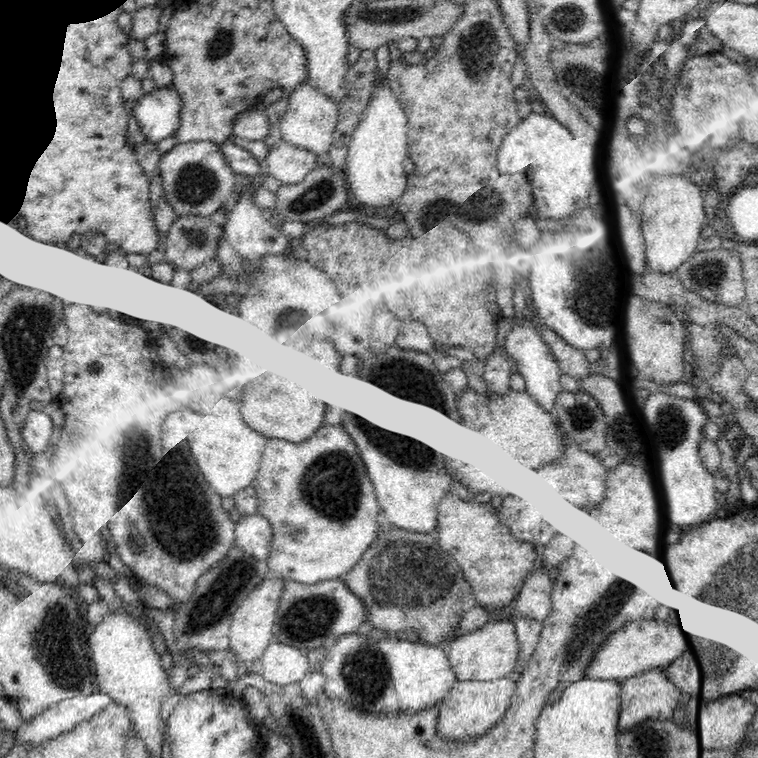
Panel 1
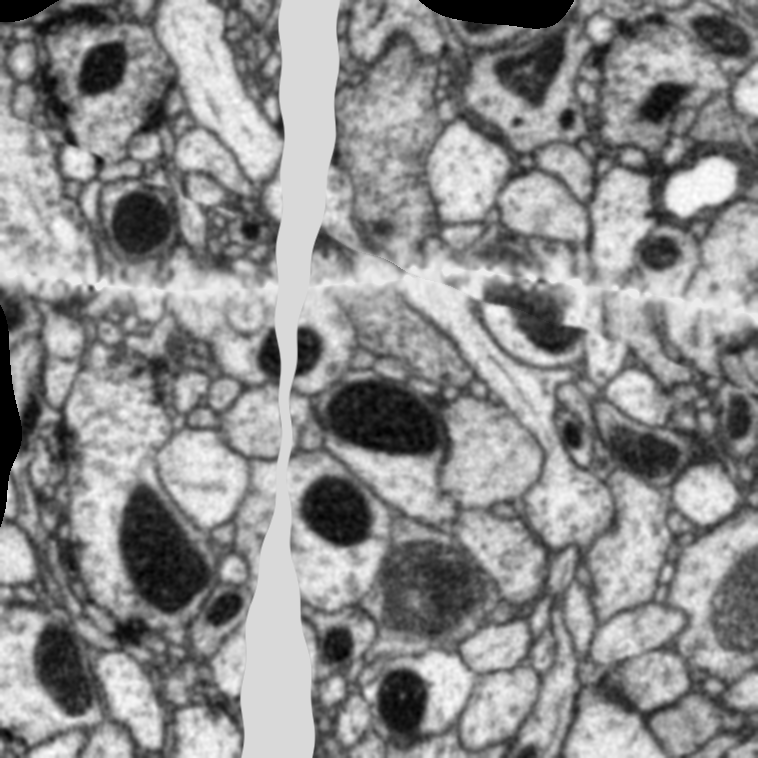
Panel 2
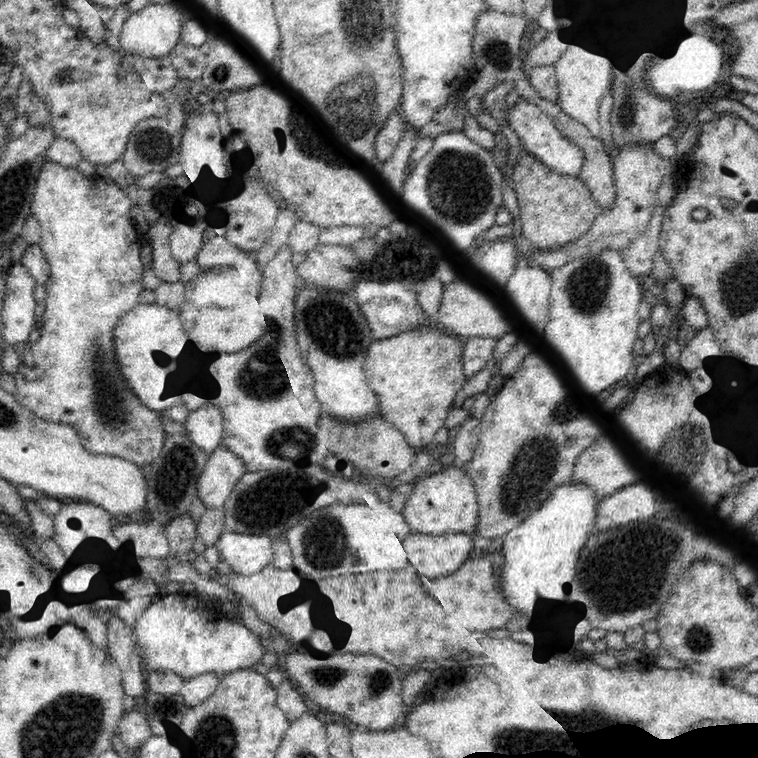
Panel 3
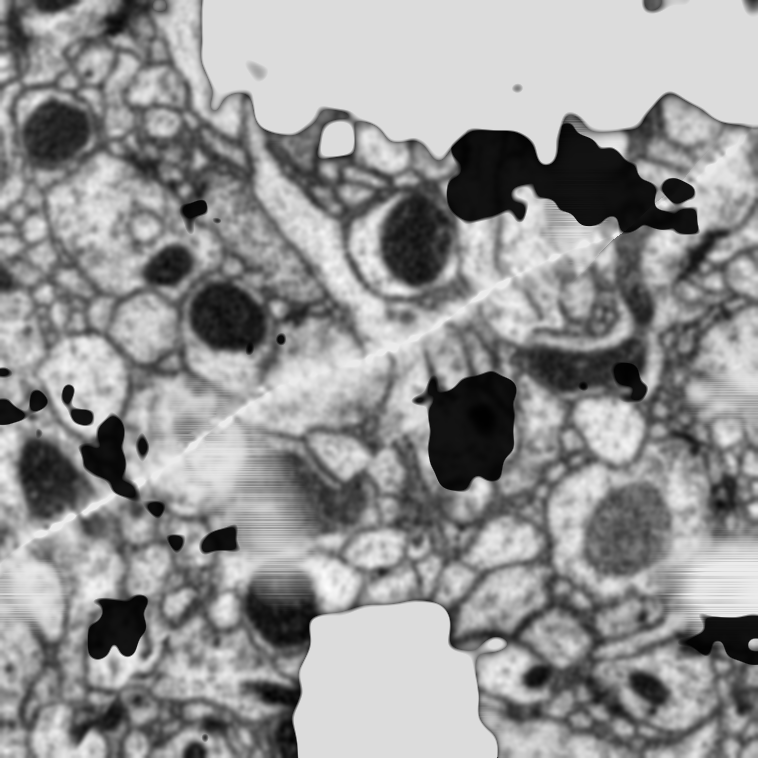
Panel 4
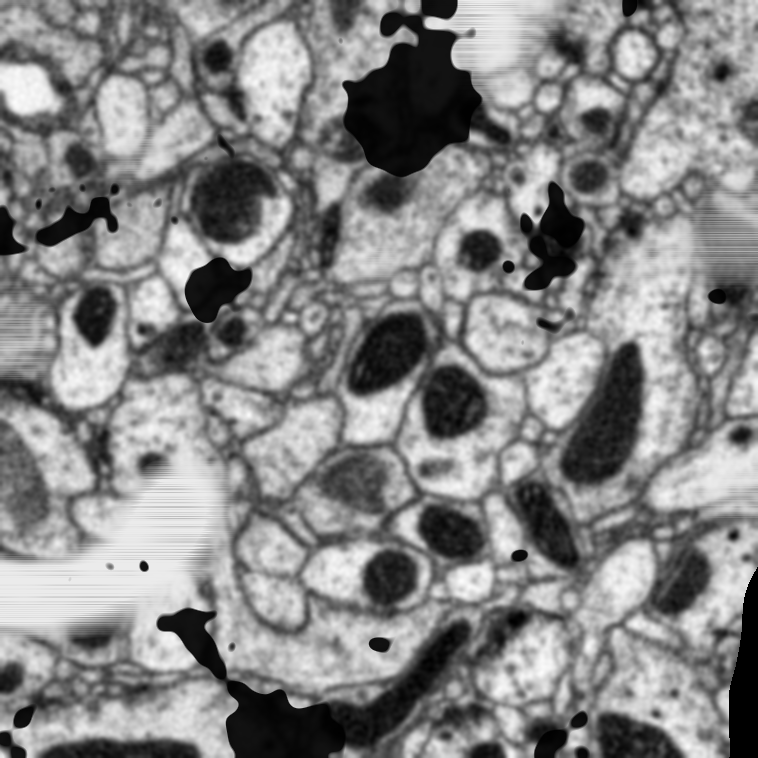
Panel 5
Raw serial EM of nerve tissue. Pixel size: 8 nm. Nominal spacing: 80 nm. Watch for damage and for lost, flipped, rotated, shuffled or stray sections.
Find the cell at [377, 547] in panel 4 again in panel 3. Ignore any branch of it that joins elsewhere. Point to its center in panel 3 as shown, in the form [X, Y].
[445, 503]

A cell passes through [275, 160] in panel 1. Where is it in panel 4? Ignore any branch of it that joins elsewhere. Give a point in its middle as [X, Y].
[160, 124]

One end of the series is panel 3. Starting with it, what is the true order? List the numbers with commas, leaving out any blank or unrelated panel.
3, 5, 1, 2, 4

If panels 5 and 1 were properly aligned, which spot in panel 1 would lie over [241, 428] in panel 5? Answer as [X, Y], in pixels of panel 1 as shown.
[541, 531]

